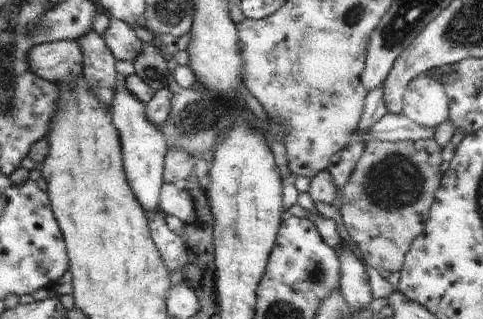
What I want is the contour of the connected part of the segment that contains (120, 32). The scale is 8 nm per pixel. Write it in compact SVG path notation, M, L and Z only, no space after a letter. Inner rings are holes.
M114 17L110 19L103 38L117 60L128 60L131 63L142 54L146 46L146 42L136 36L132 26Z

